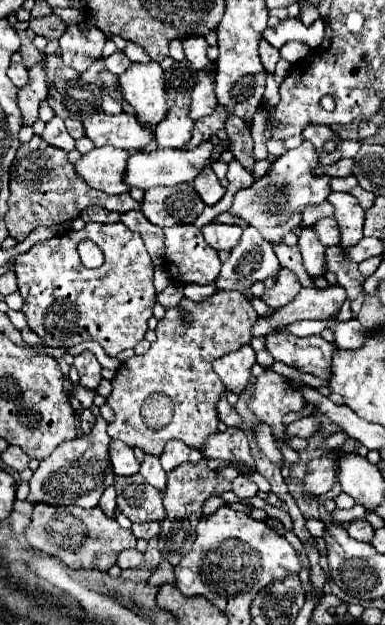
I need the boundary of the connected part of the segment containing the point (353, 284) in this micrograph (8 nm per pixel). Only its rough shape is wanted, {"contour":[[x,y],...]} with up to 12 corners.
{"contour":[[338,246],[326,248],[328,270],[348,300],[364,298],[364,276]]}

